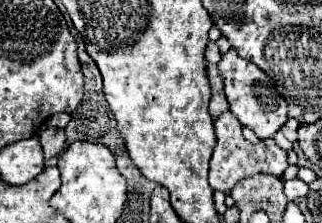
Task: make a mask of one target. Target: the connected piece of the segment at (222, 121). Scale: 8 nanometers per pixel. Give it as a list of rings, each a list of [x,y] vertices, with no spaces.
[[[223,111],[223,115],[215,117],[215,135],[217,135],[217,145],[213,149],[211,157],[211,169],[209,169],[209,185],[217,191],[229,193],[239,181],[257,175],[258,173],[281,176],[287,169],[287,153],[277,147],[273,139],[265,139],[257,145],[251,145],[249,141],[243,139],[241,135],[241,123],[231,111]]]

